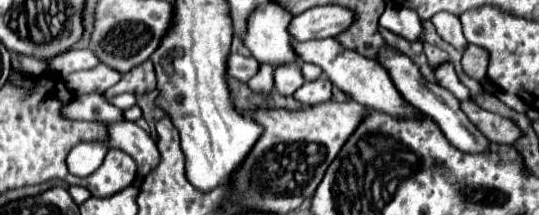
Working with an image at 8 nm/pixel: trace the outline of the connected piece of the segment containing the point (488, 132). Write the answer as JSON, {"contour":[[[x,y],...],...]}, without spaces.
{"contour":[[[471,100],[471,122],[483,132],[483,136],[491,142],[499,142],[499,144],[515,144],[523,132],[507,118],[487,112],[481,106],[477,106]]]}

